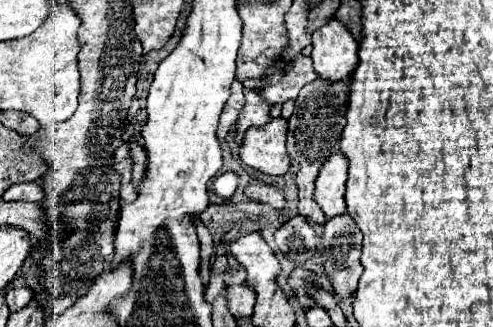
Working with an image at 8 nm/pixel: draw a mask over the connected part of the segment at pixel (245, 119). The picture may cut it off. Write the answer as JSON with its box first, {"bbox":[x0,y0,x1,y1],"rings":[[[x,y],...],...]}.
{"bbox":[235,88,271,142],"rings":[[[245,88],[245,100],[247,100],[247,104],[241,110],[239,122],[237,122],[237,136],[235,136],[237,142],[241,142],[247,128],[263,126],[263,124],[271,122],[271,116],[269,116],[271,106],[267,106],[267,102],[263,102],[263,96],[259,94],[259,90]]]}

